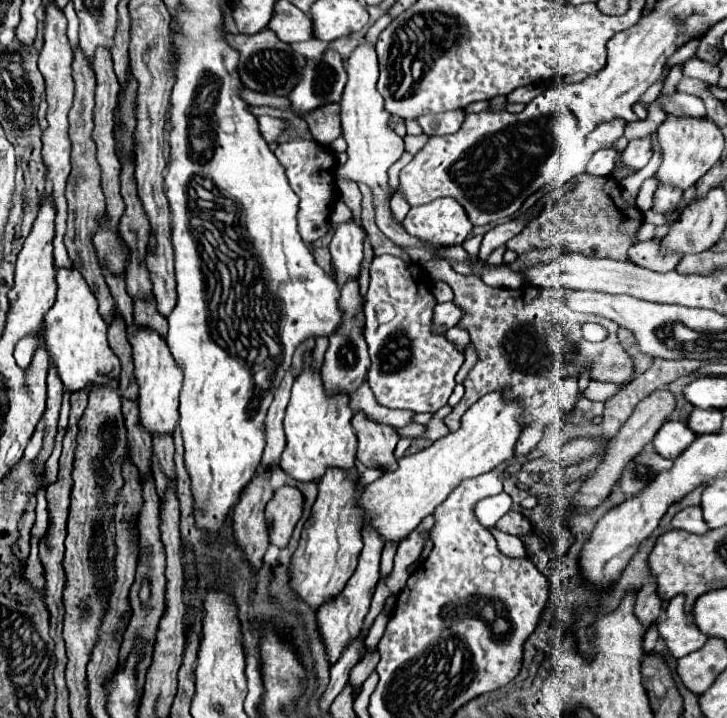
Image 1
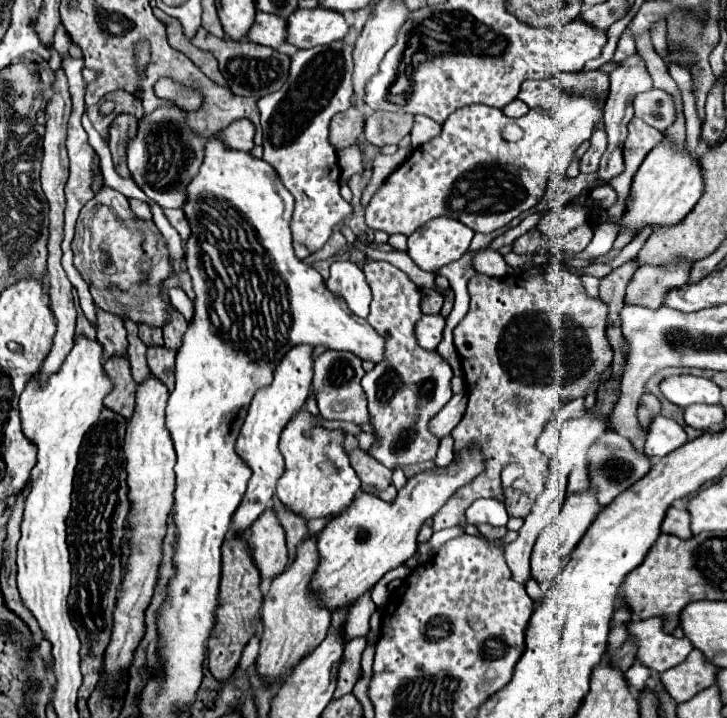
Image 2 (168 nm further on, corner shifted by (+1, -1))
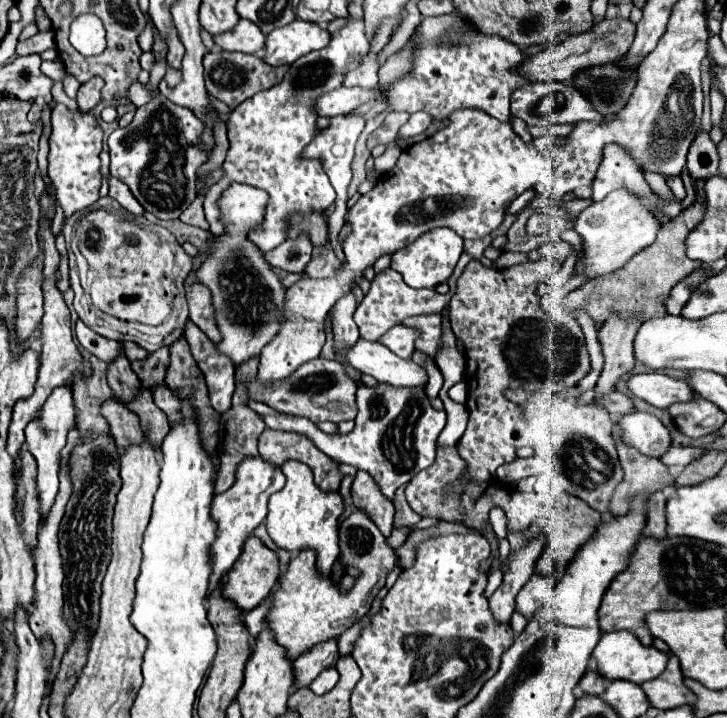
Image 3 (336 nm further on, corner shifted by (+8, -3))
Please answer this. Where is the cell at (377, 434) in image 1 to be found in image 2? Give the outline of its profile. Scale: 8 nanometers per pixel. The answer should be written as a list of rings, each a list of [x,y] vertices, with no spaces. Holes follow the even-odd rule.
[[[354,448],[348,452],[350,464],[362,480],[362,490],[380,496],[382,500],[394,500],[396,488],[392,482],[392,470],[384,468],[382,462],[376,462],[366,450]]]

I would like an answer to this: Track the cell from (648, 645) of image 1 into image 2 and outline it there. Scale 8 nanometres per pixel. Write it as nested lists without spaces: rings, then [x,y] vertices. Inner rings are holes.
[[[634,662],[634,664],[628,668],[628,672],[626,672],[628,684],[630,684],[632,688],[636,688],[636,690],[646,688],[648,676],[650,676],[650,670],[648,670],[648,666],[644,666],[642,662]]]

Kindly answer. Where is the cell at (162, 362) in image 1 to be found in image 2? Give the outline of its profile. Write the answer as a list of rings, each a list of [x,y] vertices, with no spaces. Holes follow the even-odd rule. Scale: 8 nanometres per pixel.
[[[150,374],[136,388],[136,410],[128,422],[124,454],[126,454],[126,472],[128,472],[128,498],[130,498],[130,514],[128,522],[132,526],[130,544],[132,554],[122,578],[120,596],[116,600],[114,610],[114,630],[112,640],[106,648],[106,672],[108,684],[114,684],[122,670],[128,670],[132,664],[132,654],[144,636],[144,610],[150,604],[154,584],[158,578],[160,564],[160,546],[166,534],[166,516],[172,510],[172,494],[174,494],[174,446],[172,436],[166,428],[166,402],[170,392],[164,382],[160,382],[154,374]]]

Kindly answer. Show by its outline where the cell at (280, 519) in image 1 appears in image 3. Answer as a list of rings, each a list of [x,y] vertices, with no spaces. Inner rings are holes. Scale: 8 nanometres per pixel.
[[[251,536],[243,546],[241,556],[237,558],[233,568],[225,576],[223,596],[227,600],[231,600],[239,610],[249,612],[249,610],[257,608],[269,596],[269,592],[273,590],[273,586],[277,582],[277,576],[279,576],[279,562],[277,562],[275,552],[271,552],[259,538]]]

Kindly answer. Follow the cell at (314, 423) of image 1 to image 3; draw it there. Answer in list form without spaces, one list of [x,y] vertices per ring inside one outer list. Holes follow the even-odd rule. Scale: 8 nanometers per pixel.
[[[289,460],[283,464],[283,474],[287,476],[285,488],[281,492],[275,492],[269,500],[269,514],[265,518],[267,532],[277,548],[291,552],[313,550],[317,558],[317,572],[321,576],[327,576],[339,554],[337,520],[343,512],[343,498],[337,492],[321,492],[319,486],[313,482],[313,474],[307,464]]]

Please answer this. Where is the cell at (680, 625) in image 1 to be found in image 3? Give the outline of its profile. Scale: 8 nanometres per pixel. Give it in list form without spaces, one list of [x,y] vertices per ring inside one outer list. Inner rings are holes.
[[[617,630],[601,636],[599,644],[593,650],[593,660],[595,660],[595,670],[605,680],[629,680],[633,684],[643,684],[647,680],[657,678],[665,670],[669,654],[663,654],[653,646],[643,646],[637,640],[637,636],[633,636],[631,632]]]

